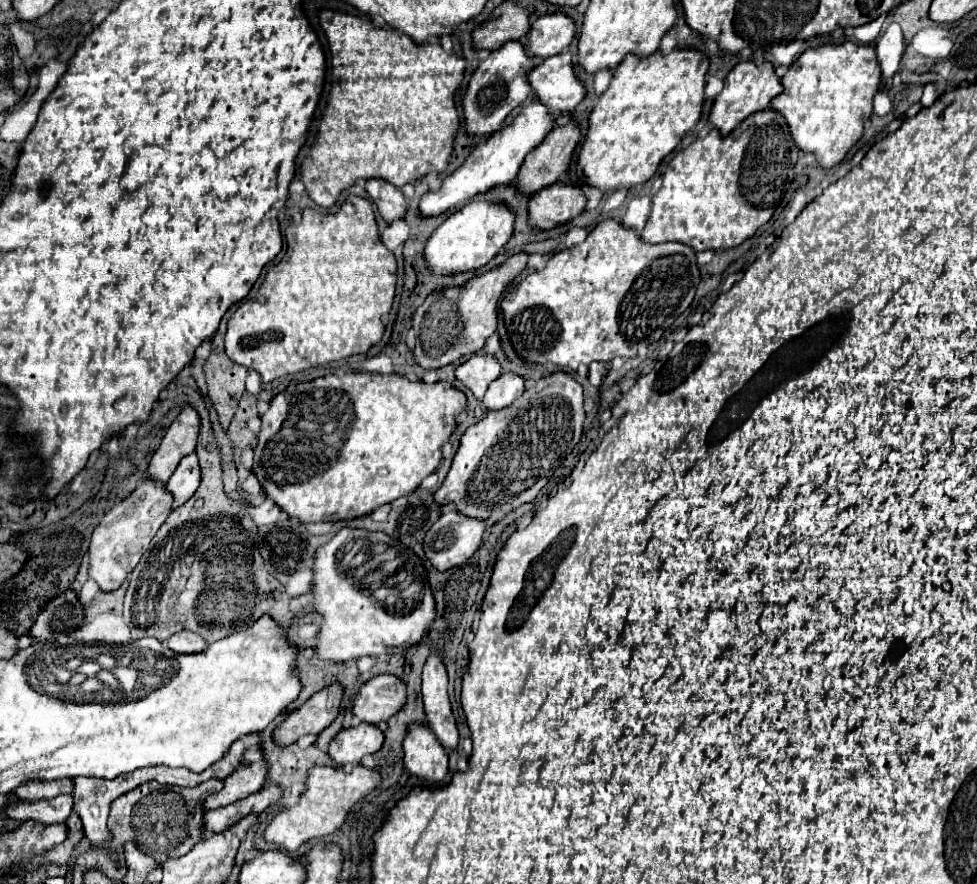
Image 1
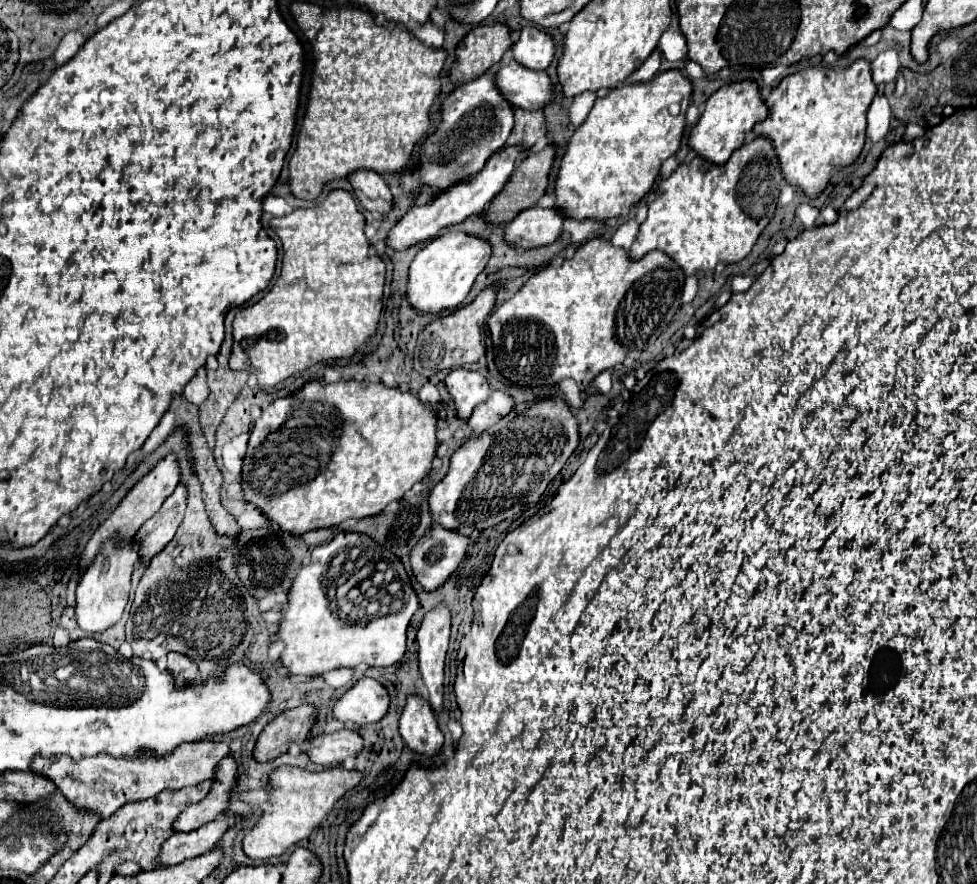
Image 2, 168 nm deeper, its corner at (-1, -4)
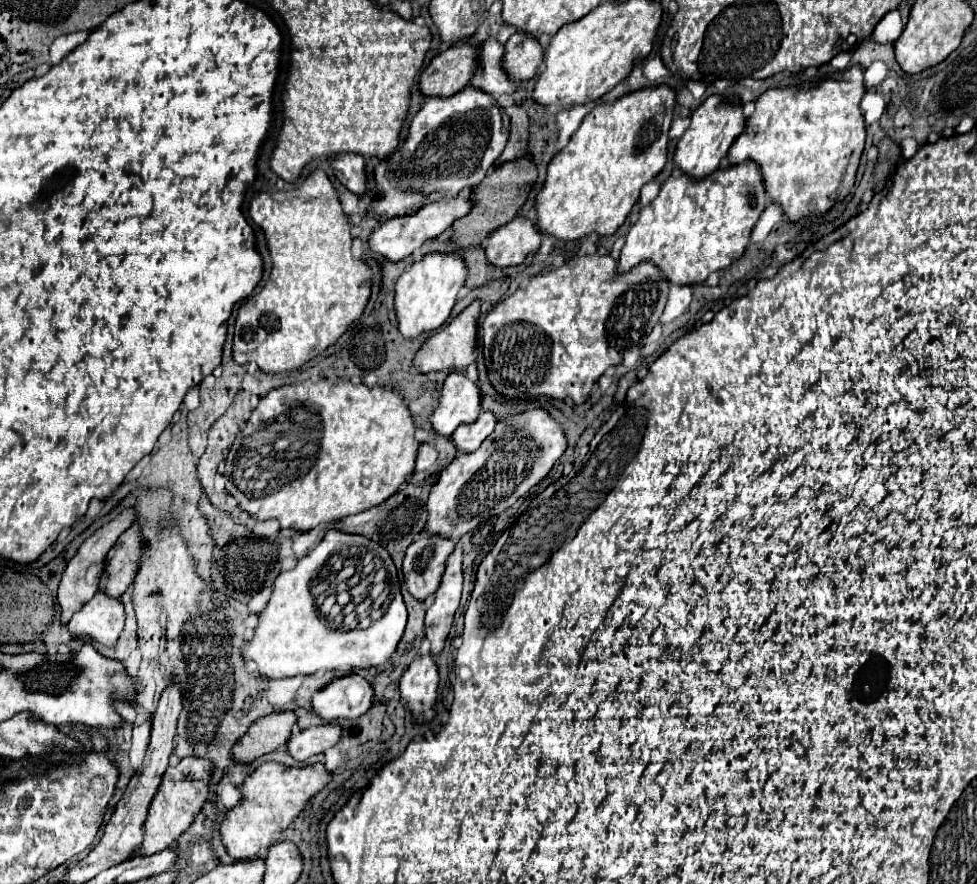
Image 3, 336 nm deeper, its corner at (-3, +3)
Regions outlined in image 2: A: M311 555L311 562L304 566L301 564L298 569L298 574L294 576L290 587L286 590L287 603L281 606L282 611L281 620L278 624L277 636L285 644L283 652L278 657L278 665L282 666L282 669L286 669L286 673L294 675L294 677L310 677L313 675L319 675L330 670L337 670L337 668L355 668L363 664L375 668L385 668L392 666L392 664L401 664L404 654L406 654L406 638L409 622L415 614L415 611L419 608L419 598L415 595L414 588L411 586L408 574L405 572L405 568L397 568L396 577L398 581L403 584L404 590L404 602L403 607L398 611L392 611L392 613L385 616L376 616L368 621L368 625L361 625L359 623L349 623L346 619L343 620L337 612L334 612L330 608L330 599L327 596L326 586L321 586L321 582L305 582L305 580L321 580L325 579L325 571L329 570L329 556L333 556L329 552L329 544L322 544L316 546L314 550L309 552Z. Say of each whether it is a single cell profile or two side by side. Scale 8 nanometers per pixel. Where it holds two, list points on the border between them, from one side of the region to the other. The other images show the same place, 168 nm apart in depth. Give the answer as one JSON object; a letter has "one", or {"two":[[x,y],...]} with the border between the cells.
{"A":"one"}

